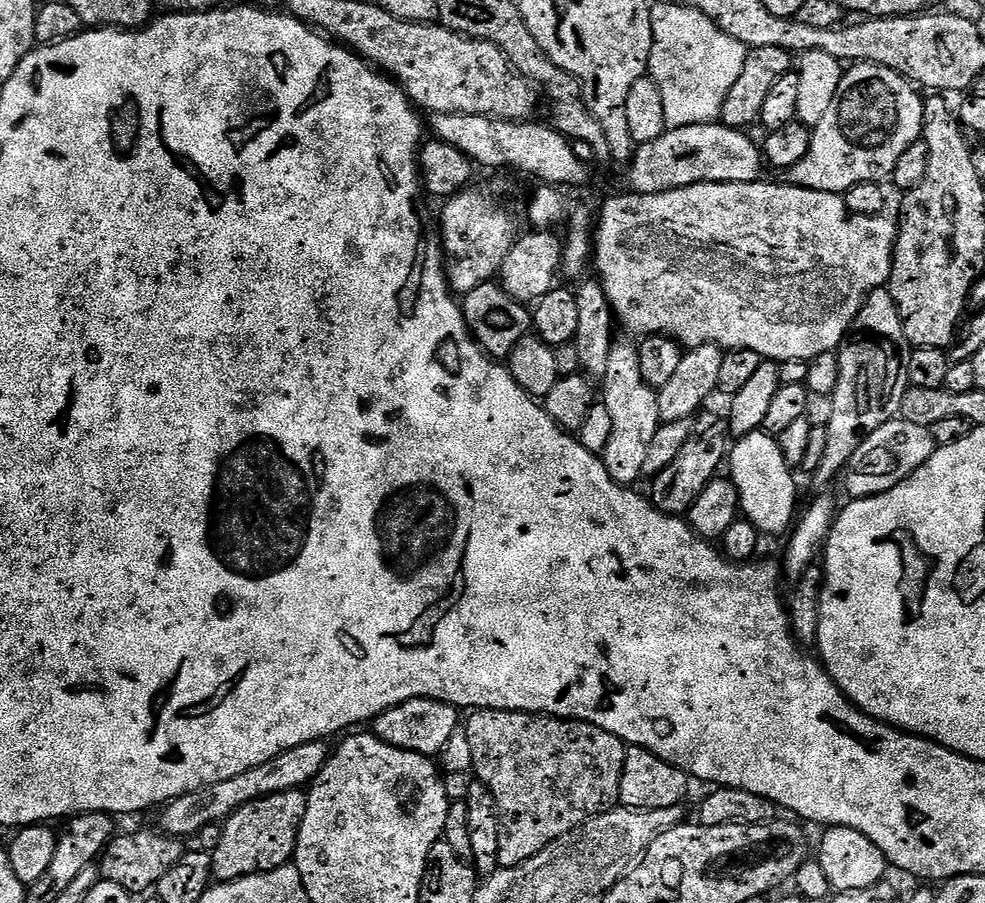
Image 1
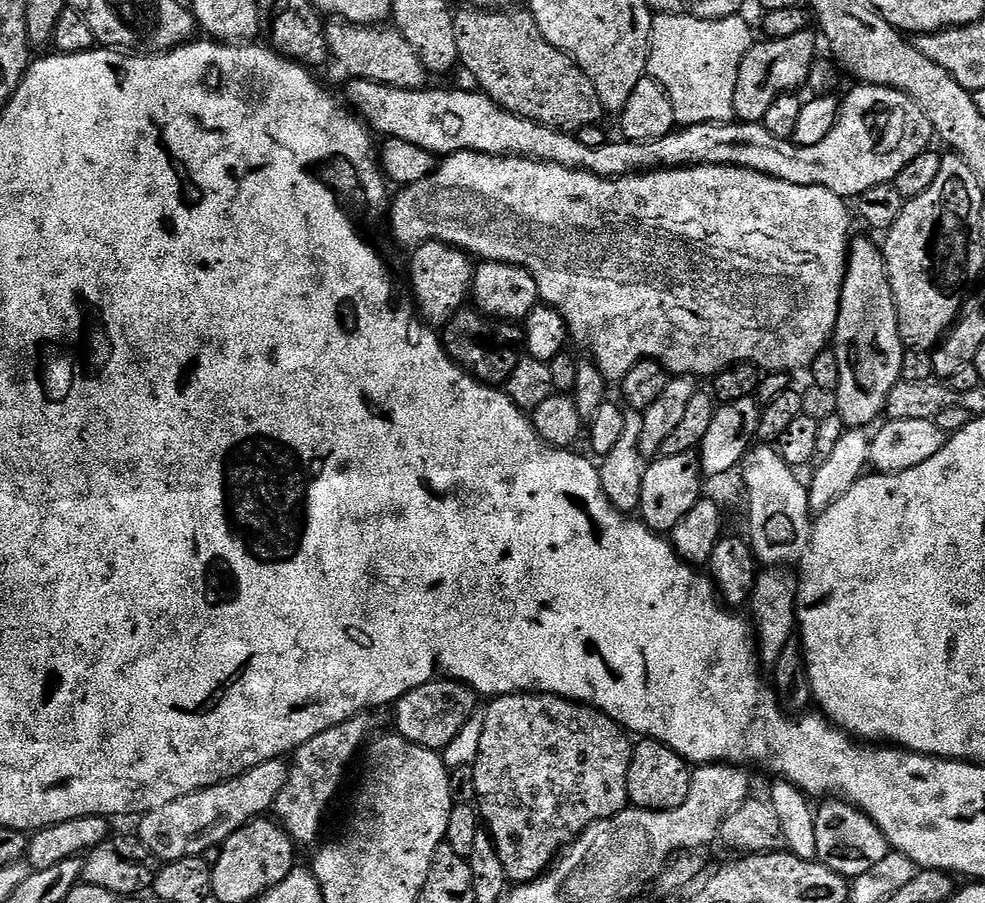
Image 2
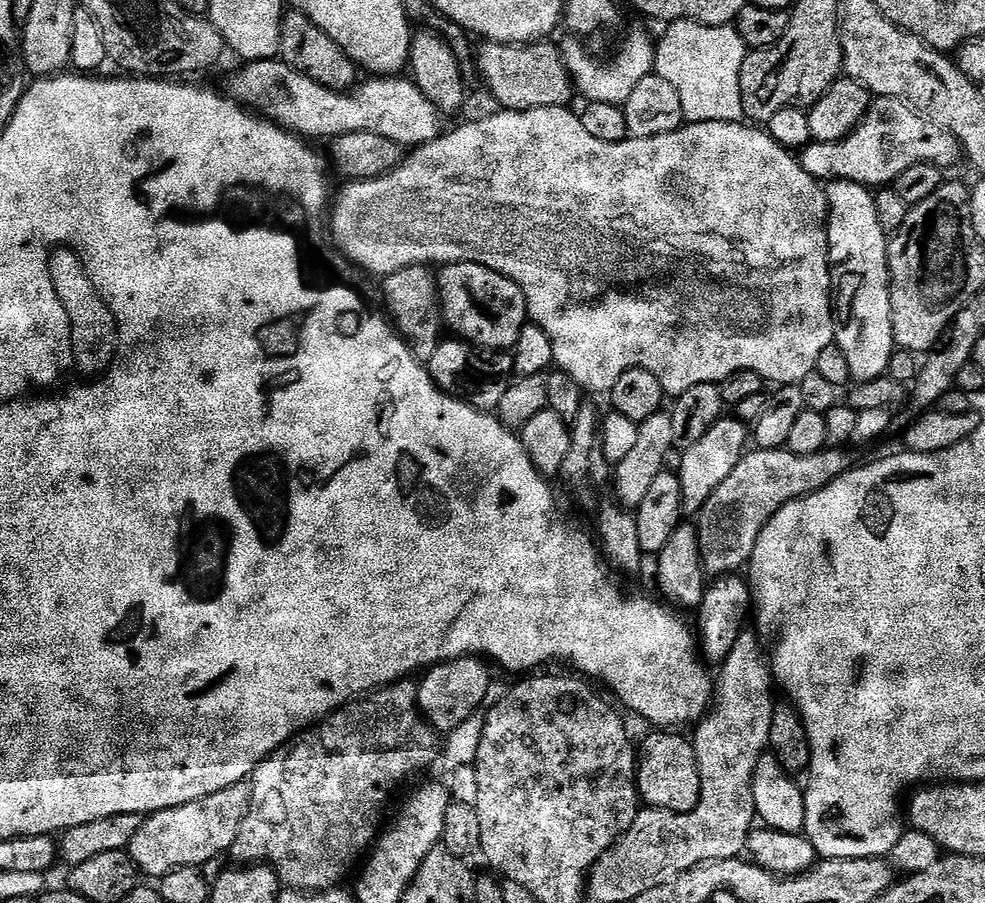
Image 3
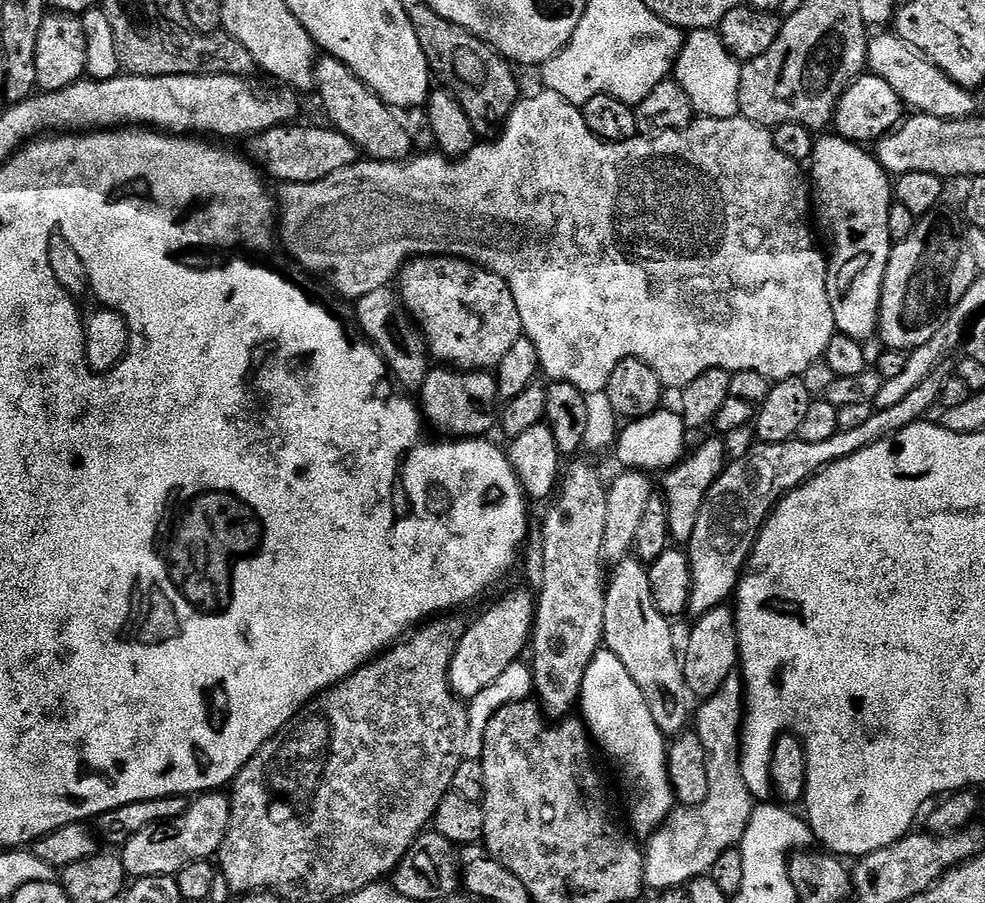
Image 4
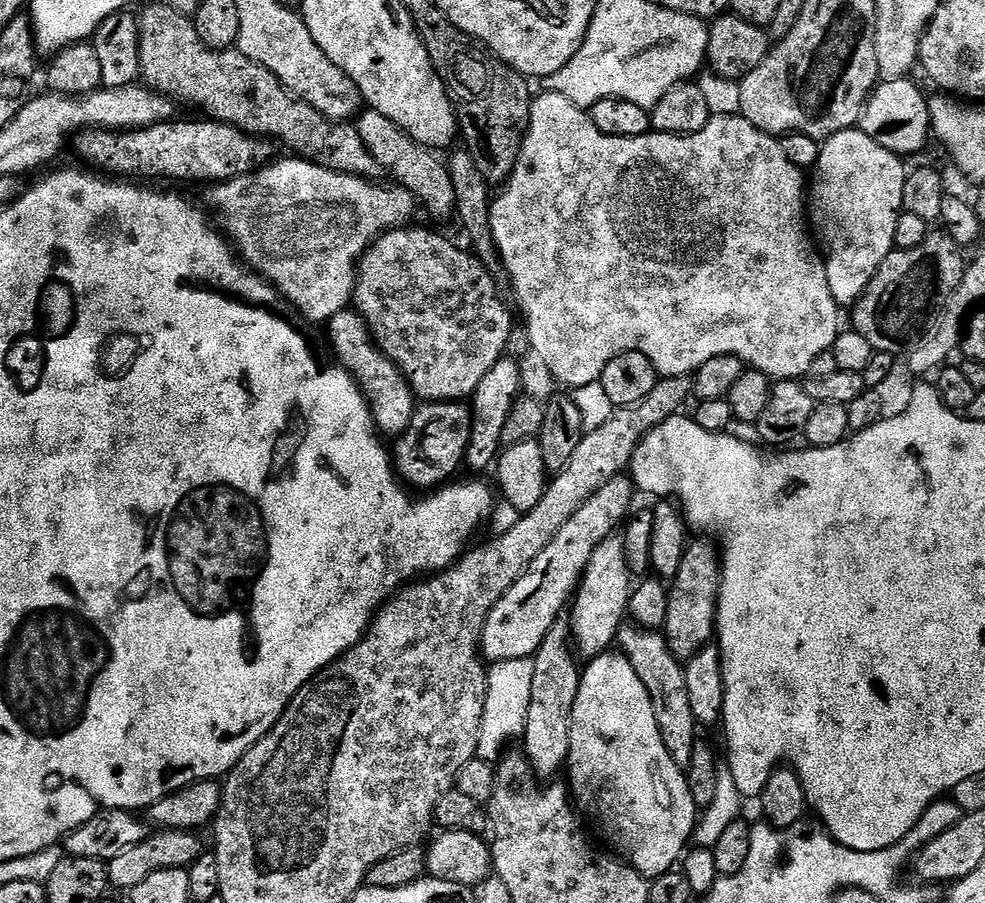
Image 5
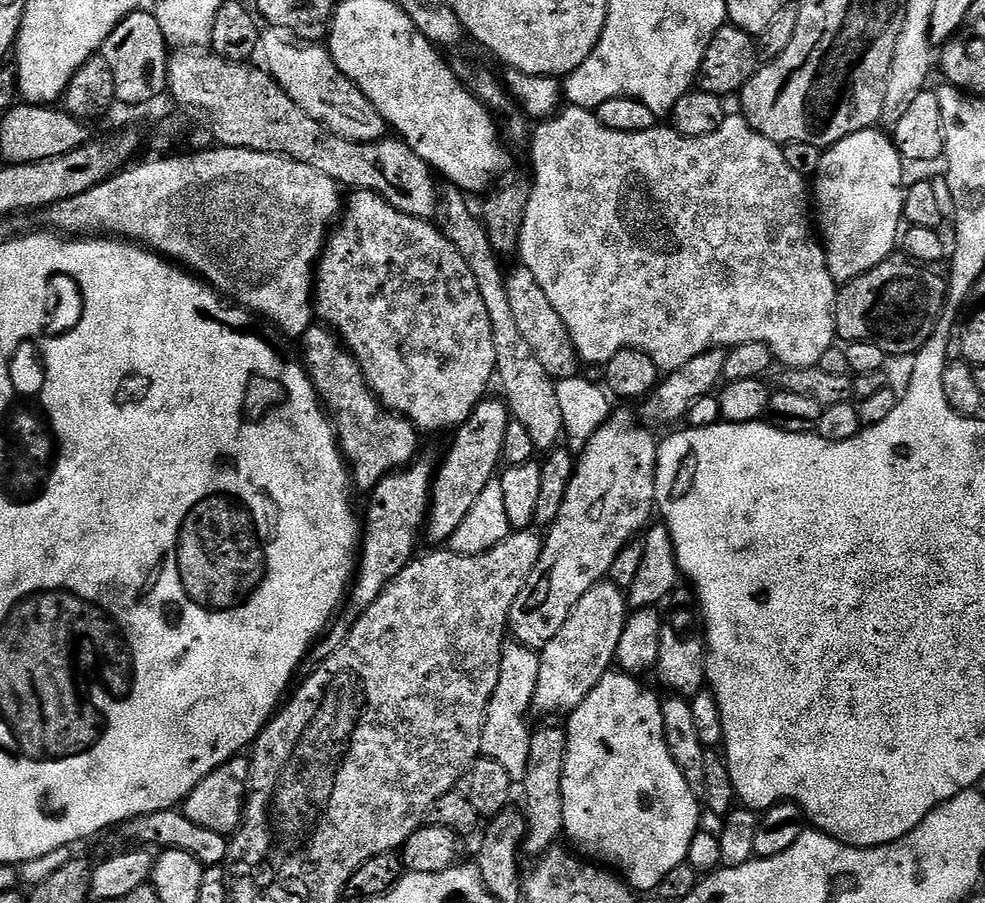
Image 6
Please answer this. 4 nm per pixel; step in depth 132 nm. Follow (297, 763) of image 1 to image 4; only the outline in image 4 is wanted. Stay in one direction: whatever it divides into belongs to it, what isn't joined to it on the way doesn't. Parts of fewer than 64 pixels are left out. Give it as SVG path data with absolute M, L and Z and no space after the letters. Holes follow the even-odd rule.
M219 791L200 794L189 803L188 809L167 824L155 824L146 830L138 830L122 849L124 870L129 877L175 876L190 862L212 860L220 847L230 824L229 797Z

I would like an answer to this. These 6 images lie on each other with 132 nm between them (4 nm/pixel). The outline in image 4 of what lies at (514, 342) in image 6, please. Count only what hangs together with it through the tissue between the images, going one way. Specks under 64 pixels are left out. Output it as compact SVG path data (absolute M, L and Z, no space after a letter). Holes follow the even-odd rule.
M321 55L313 67L315 91L320 91L320 104L328 115L327 123L346 134L358 151L370 160L402 160L413 155L412 136L397 113L374 94L338 58Z

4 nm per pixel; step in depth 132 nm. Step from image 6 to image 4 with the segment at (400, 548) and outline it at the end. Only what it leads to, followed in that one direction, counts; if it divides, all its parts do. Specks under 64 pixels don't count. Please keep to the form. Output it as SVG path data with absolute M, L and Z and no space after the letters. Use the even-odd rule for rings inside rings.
M436 366L429 371L418 393L418 407L427 427L431 431L433 428L436 432L449 432L452 438L487 437L488 431L498 424L499 400L496 377L488 370L445 370Z

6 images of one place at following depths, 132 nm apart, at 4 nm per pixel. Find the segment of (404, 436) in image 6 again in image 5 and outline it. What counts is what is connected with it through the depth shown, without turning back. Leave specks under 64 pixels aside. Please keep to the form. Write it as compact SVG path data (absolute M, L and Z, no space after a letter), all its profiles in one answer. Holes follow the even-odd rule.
M355 307L343 308L334 318L326 322L328 340L332 343L330 349L335 363L345 368L355 378L357 386L368 401L368 408L372 411L372 420L376 424L376 431L385 437L398 438L410 426L410 418L414 418L418 407L418 397L412 392L412 387L390 358L372 339L372 332Z

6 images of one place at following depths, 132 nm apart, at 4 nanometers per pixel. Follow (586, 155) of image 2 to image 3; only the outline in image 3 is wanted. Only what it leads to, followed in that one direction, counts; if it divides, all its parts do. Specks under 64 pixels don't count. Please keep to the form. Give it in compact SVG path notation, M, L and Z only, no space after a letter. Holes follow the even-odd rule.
M279 58L250 60L239 66L240 72L228 80L227 95L237 104L244 105L265 120L273 120L279 128L294 132L301 138L316 141L323 136L331 138L369 132L382 134L382 138L390 138L404 145L405 149L416 150L442 135L441 111L411 79L368 78L365 84L363 81L353 90L335 92L314 82L314 78L306 78L306 74L294 70L291 64ZM877 99L864 115L864 120L845 140L836 144L811 143L799 153L800 165L816 180L831 182L833 180L853 180L869 186L888 186L902 174L902 170L910 170L915 164L937 164L948 170L956 159L962 156L960 141L951 133L944 131L939 125L932 123L928 117L921 115L911 104L902 100Z

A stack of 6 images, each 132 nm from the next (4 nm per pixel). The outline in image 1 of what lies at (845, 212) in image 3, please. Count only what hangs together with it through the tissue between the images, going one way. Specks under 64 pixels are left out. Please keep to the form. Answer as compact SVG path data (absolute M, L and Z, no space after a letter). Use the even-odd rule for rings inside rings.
M887 287L868 293L862 310L854 318L844 343L838 349L838 355L838 386L830 398L832 413L826 419L826 454L822 454L822 462L814 474L814 480L820 484L830 483L835 476L837 479L864 439L886 422L897 419L902 394L906 394L910 386L902 322Z

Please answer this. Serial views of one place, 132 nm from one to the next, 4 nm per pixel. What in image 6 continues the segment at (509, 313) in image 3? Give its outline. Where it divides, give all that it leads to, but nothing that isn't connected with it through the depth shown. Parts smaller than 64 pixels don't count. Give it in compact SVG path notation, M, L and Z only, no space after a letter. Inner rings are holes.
M353 191L346 200L346 215L342 223L329 235L314 273L314 308L319 319L327 327L337 333L344 341L344 347L360 364L362 374L368 383L368 389L379 398L380 403L390 412L397 412L406 417L421 433L444 432L455 430L470 418L470 414L489 395L488 383L493 383L496 376L496 355L494 354L494 334L490 330L490 314L486 310L486 302L482 302L482 294L478 294L478 282L474 274L470 274L470 266L466 266L466 258L458 254L458 250L444 237L443 231L435 223L419 220L416 216L402 214L383 196L373 192Z

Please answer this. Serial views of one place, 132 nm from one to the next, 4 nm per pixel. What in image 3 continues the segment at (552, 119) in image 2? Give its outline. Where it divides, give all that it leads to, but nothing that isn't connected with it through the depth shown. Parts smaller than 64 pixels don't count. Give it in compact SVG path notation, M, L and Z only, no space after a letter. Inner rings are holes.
M552 42L530 44L481 43L482 76L505 111L525 112L528 109L567 107L576 96L575 84L565 64L563 51Z

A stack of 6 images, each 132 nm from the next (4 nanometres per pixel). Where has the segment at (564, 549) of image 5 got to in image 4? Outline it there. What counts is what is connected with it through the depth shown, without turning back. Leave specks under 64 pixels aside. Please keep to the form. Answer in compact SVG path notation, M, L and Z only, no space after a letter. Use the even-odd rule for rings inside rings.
M512 592L493 608L486 609L473 624L469 623L465 627L448 671L448 684L461 701L470 702L482 694L486 686L502 678L506 666L517 663L523 657L520 656L523 652L525 655L530 644L532 621L535 619L536 602L533 593Z

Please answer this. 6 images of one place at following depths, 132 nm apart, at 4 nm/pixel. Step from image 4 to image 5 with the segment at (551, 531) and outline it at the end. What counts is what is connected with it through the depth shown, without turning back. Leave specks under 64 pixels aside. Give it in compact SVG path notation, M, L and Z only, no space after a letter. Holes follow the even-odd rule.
M561 618L557 620L554 627L546 634L546 638L542 642L542 646L538 646L536 655L531 657L534 662L534 687L530 689L530 710L526 710L526 730L524 731L522 737L522 755L528 759L528 765L532 767L532 771L536 773L537 777L541 781L548 782L553 778L559 777L561 775L562 769L568 763L568 755L570 754L570 726L572 725L572 715L574 714L574 702L578 698L578 686L580 685L580 674L582 671L581 665L576 665L576 660L578 661L577 653L574 651L574 641L572 639L572 630L567 619Z

